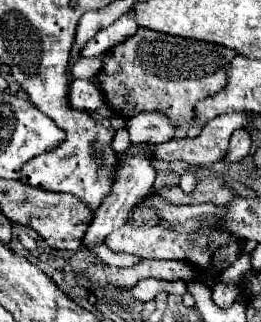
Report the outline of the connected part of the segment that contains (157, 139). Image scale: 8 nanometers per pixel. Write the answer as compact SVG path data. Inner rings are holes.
M142 112L128 120L128 134L132 144L160 144L174 138L176 126L158 112Z

